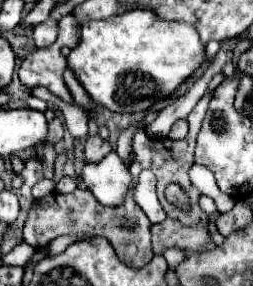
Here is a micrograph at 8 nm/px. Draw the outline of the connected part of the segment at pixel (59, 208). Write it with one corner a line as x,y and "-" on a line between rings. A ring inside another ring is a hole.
75,189
69,195
49,193
47,197
33,203
29,217
23,227
23,241
33,245
35,249
45,247
49,241
53,241
59,235
87,235
87,237
105,237
117,257
127,263
129,267
143,267
151,261
151,223
147,215
135,205
133,195
127,193
125,201
117,207
103,207
87,189
-
135,245
135,253
129,255
127,247

